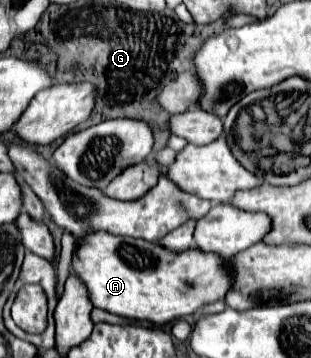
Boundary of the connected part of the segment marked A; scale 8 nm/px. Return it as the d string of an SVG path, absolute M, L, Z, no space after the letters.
M106 231L88 233L78 241L72 257L72 273L88 289L94 307L152 325L166 325L184 315L192 315L202 305L222 299L228 287L232 287L224 259L218 255L202 255L196 249L170 253L156 243L118 237Z

